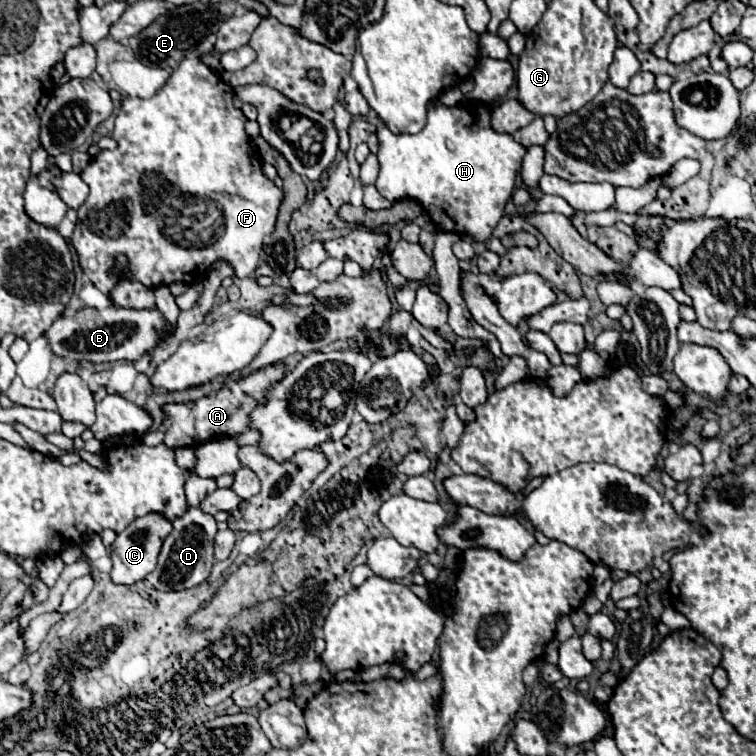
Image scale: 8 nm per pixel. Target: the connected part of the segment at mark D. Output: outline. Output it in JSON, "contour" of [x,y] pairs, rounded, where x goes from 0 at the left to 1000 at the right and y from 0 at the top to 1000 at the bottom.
{"contour":[[[251,624],[251,632],[246,635],[246,661],[249,661],[249,677],[241,685],[233,685],[228,690],[230,701],[228,706],[217,714],[212,733],[209,733],[209,746],[204,751],[204,757],[198,757],[193,765],[196,770],[206,778],[206,780],[246,780],[254,775],[262,775],[265,770],[270,770],[278,762],[280,746],[283,746],[283,725],[280,725],[280,714],[288,704],[286,698],[286,688],[278,680],[265,677],[262,667],[270,656],[275,656],[275,651],[283,651],[286,635],[283,632],[265,632],[259,624]]]}

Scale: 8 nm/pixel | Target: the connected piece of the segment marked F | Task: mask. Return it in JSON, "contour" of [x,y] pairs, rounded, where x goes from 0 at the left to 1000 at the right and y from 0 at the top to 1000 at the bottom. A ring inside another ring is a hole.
{"contour":[[[246,77],[206,127],[196,132],[167,130],[161,135],[149,172],[149,179],[157,180],[156,196],[132,198],[106,230],[119,246],[119,259],[103,278],[106,315],[98,328],[111,362],[130,384],[146,389],[153,378],[156,365],[148,360],[156,336],[169,341],[169,368],[196,381],[222,378],[228,373],[257,376],[262,368],[270,368],[275,354],[288,344],[299,344],[315,368],[325,368],[339,357],[349,310],[357,310],[365,299],[376,251],[349,233],[333,185],[323,172],[325,153],[307,138],[307,130],[307,114],[262,77]],[[193,265],[204,265],[204,272],[196,275]],[[283,265],[294,275],[288,275]],[[206,283],[214,288],[217,299],[209,296]]]}

